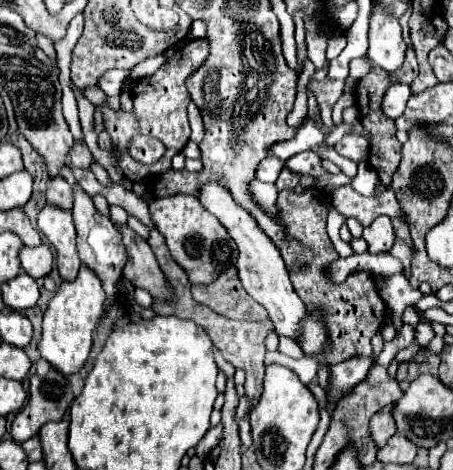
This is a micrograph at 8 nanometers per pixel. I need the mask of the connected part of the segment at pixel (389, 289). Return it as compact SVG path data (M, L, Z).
M404 275L379 276L377 279L380 280L379 294L393 311L392 322L397 335L404 324L401 318L405 308L417 303L424 294L419 289L413 289Z

